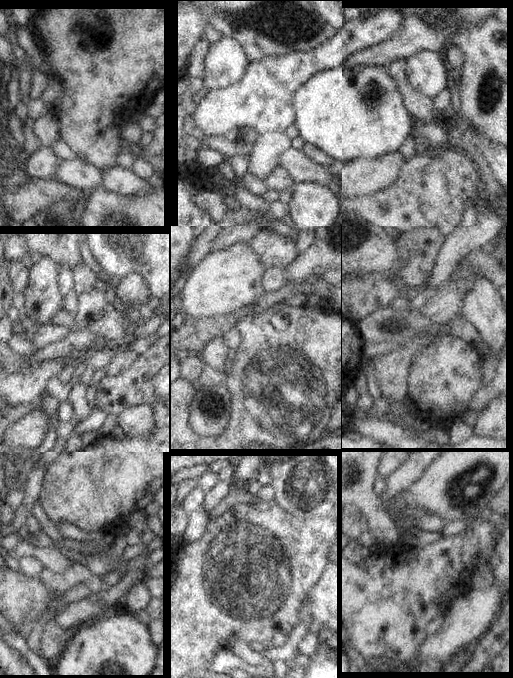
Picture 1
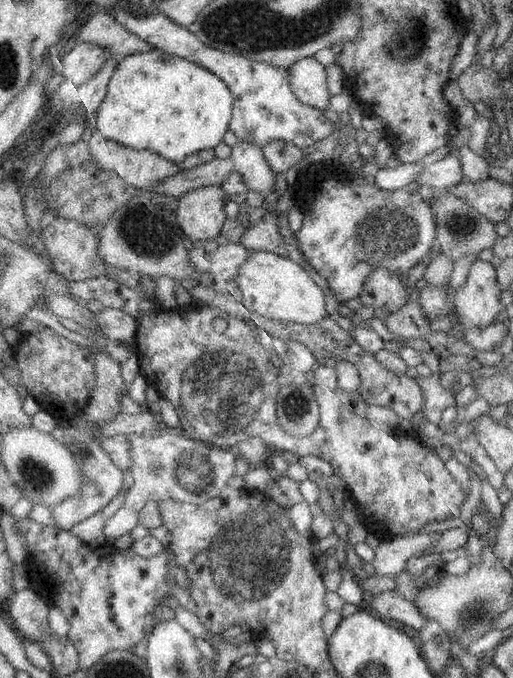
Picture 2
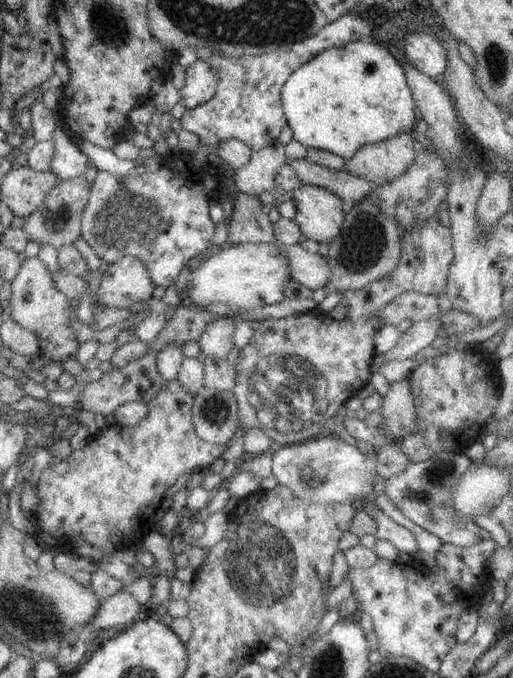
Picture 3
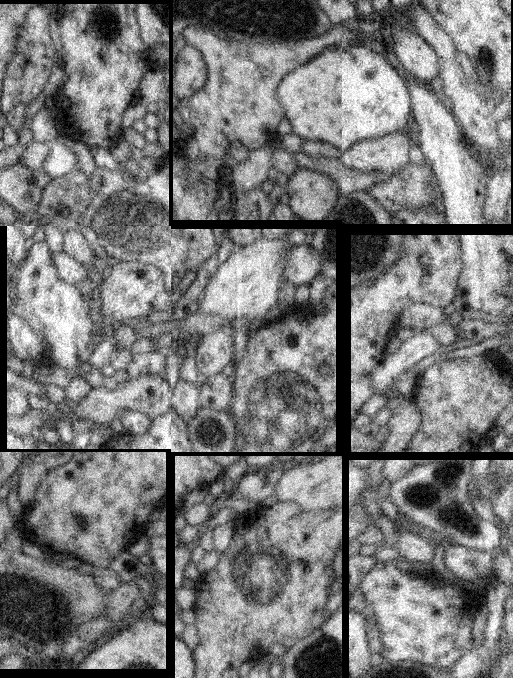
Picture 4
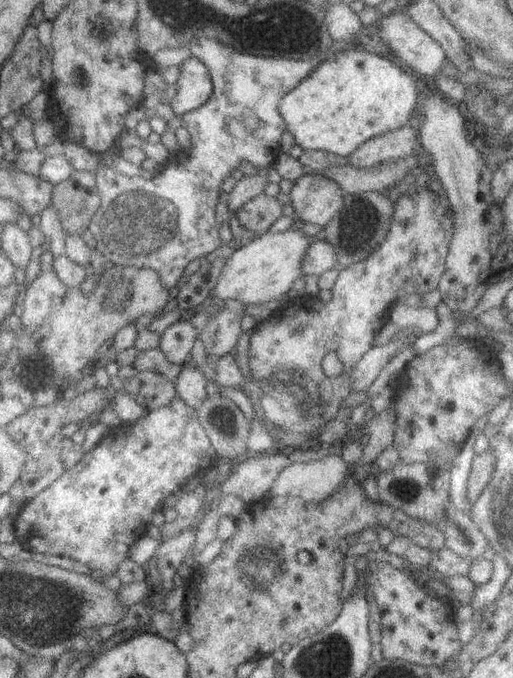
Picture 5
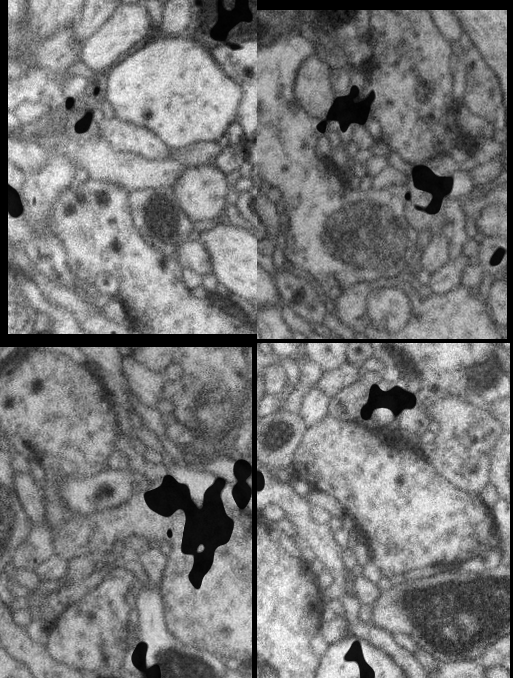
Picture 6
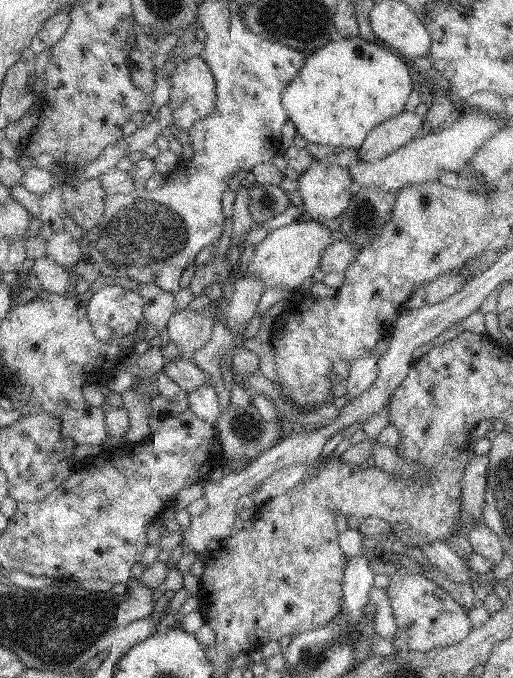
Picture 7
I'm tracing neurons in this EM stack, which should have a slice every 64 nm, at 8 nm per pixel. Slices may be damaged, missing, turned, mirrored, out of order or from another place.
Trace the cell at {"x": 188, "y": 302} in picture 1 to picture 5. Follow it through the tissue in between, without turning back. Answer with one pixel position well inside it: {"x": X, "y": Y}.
{"x": 261, "y": 271}

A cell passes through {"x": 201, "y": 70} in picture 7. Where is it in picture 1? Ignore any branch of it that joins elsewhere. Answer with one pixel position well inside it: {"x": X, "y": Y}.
{"x": 227, "y": 61}

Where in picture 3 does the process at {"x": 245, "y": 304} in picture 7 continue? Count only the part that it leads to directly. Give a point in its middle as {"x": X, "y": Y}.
{"x": 217, "y": 340}

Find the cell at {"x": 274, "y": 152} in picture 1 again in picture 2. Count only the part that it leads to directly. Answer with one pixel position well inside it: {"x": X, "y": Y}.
{"x": 247, "y": 161}

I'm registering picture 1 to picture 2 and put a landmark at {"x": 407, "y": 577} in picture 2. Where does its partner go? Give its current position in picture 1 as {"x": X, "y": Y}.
{"x": 84, "y": 578}

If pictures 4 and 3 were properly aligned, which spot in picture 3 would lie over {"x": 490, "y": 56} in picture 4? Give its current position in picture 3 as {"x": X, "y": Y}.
{"x": 496, "y": 54}

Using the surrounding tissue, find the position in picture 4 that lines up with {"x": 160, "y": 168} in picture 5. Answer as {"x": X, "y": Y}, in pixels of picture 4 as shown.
{"x": 157, "y": 169}

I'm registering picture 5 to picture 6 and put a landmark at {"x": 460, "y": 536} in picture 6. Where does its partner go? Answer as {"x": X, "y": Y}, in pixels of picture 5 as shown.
{"x": 43, "y": 533}

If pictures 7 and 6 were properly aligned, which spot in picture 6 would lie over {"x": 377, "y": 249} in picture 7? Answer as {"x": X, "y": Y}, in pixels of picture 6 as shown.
{"x": 146, "y": 246}

